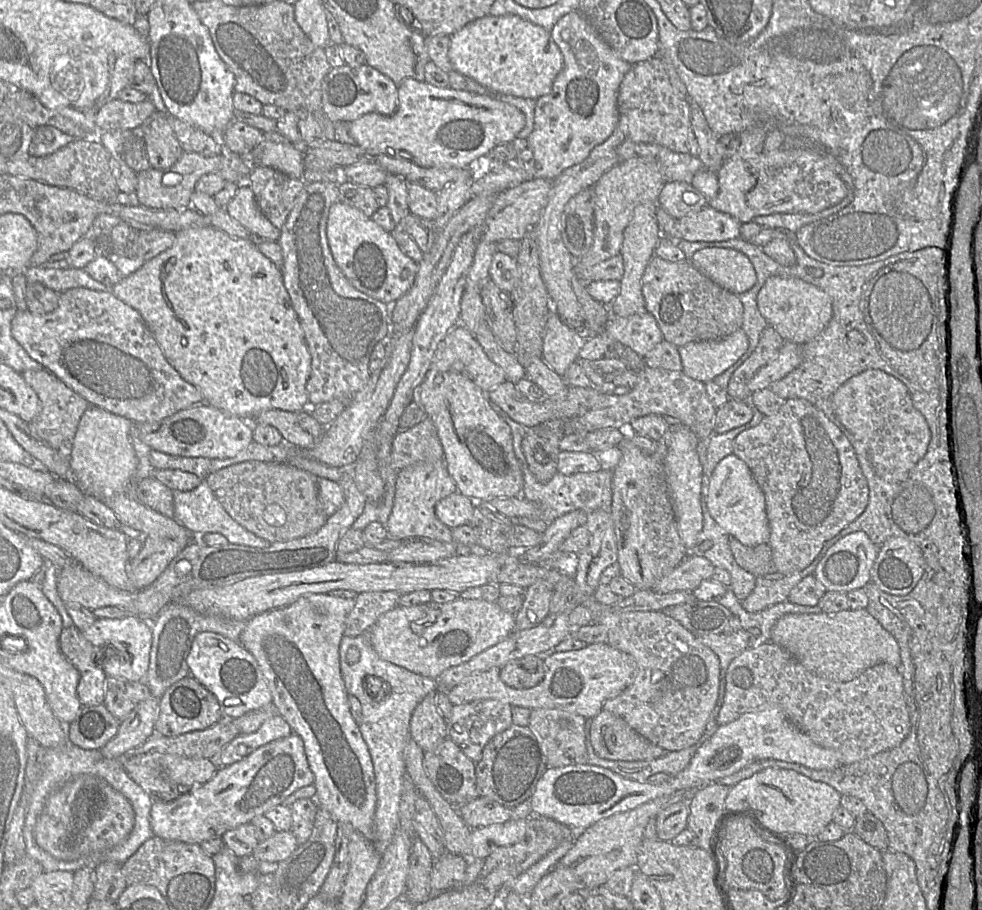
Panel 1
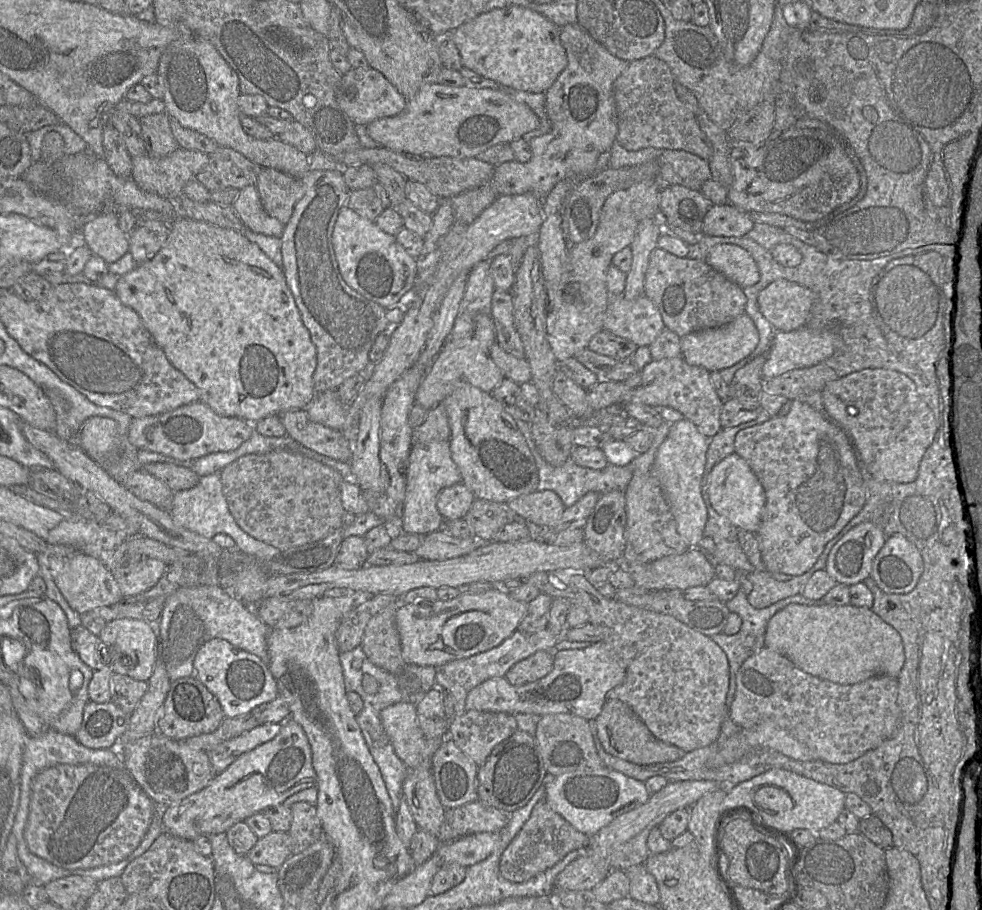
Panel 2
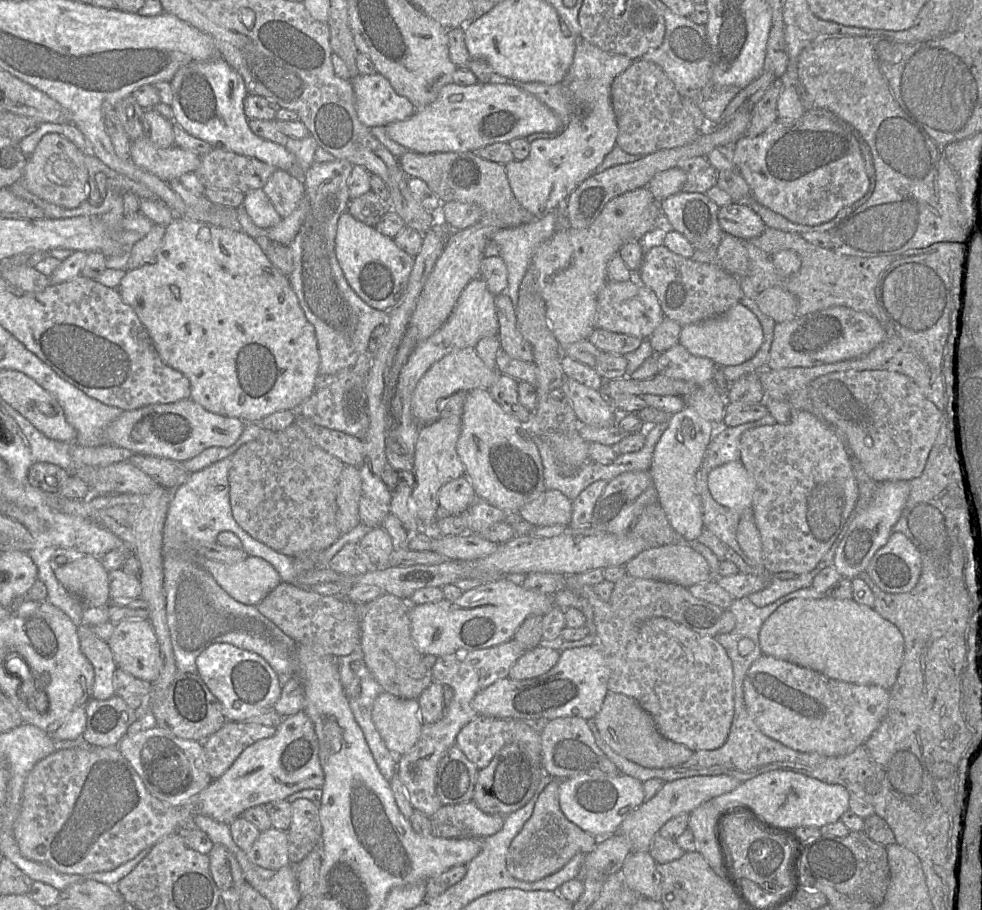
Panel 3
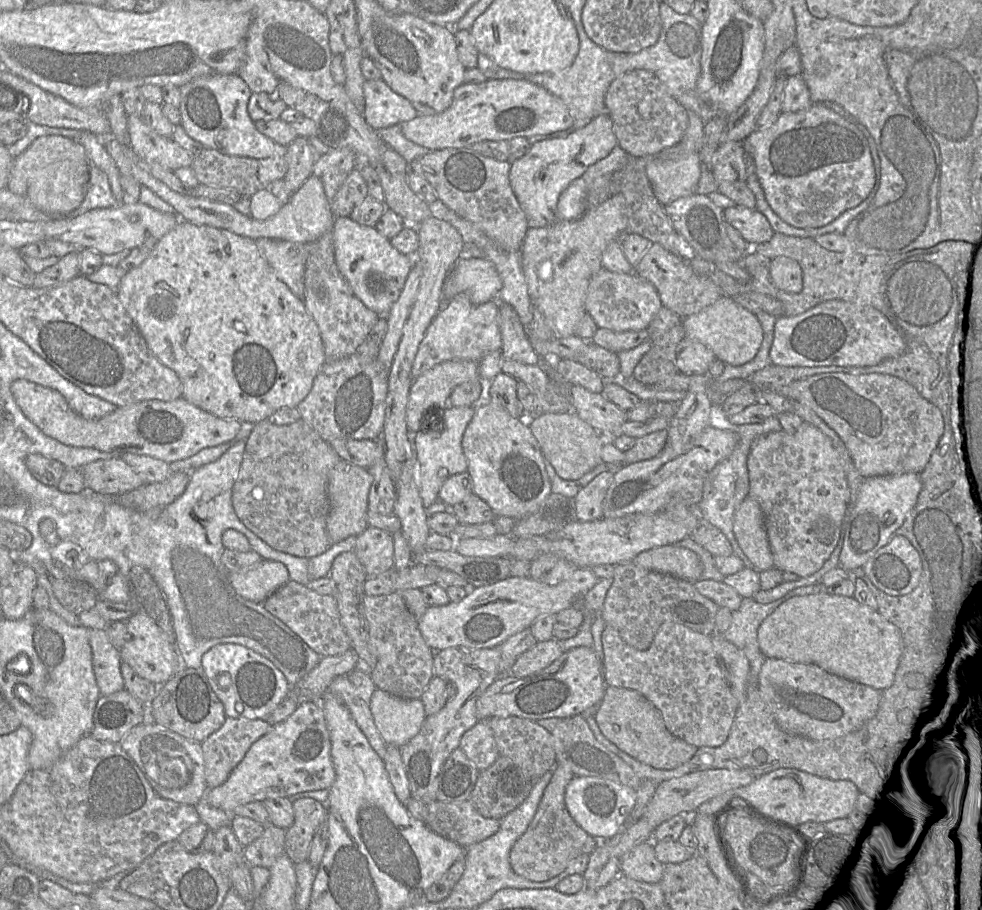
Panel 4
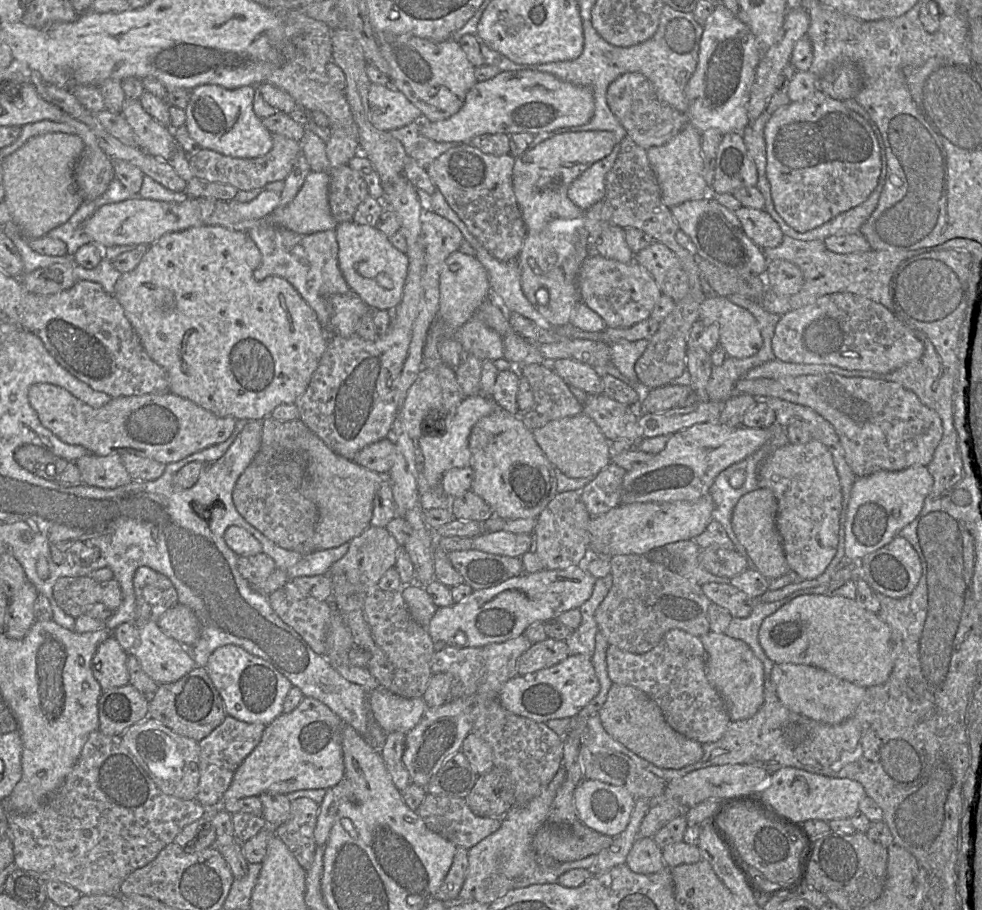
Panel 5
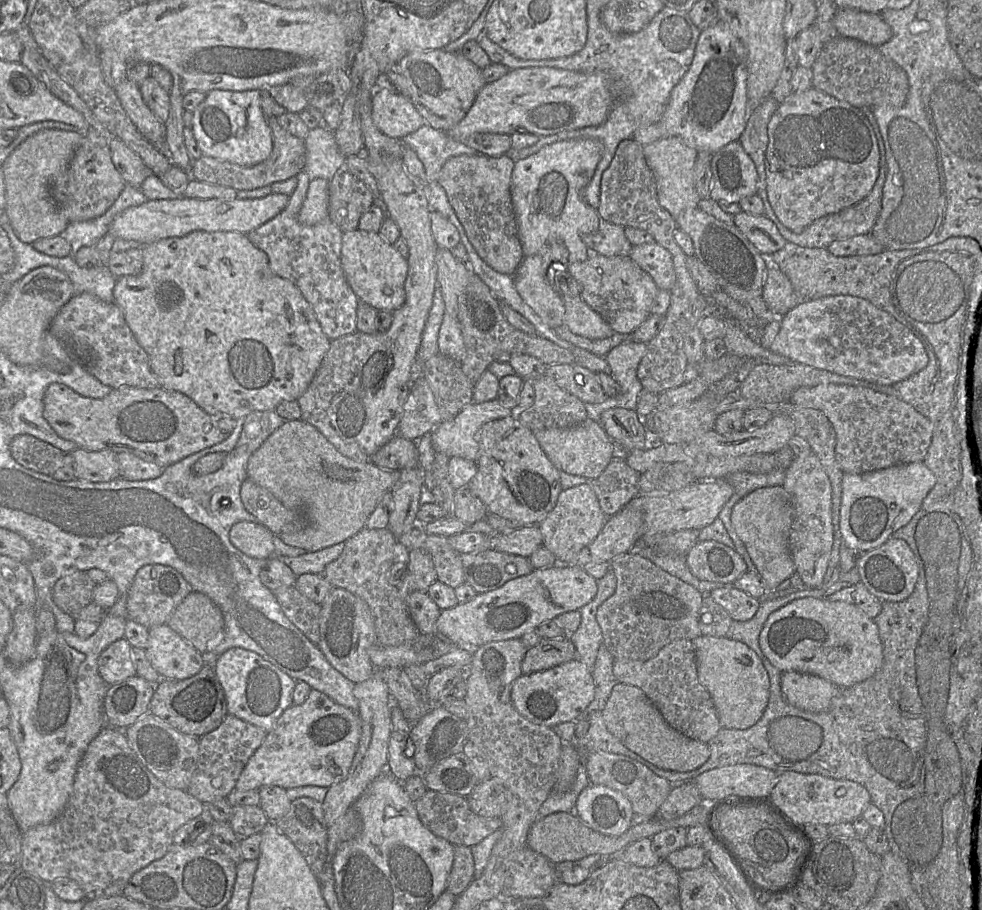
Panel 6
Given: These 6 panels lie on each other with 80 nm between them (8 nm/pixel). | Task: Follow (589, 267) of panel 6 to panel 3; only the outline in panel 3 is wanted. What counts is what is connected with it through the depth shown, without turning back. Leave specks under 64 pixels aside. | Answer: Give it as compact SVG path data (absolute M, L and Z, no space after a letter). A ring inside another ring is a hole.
M637 278L617 282L607 280L597 297L596 327L608 331L649 339L664 319L656 294Z

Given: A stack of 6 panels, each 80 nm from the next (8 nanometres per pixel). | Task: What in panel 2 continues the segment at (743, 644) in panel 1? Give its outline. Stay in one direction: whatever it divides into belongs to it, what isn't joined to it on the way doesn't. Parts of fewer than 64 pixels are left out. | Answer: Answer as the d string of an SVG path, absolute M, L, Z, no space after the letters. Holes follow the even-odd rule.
M719 633L711 636L710 638L717 643L721 649L725 652L730 669L730 681L728 693L726 696L726 705L727 705L727 714L728 708L730 707L735 691L736 691L736 673L743 664L743 662L753 655L752 650L748 650L743 645L744 641L748 636L743 637L741 634L733 636L733 637L725 637L725 634Z

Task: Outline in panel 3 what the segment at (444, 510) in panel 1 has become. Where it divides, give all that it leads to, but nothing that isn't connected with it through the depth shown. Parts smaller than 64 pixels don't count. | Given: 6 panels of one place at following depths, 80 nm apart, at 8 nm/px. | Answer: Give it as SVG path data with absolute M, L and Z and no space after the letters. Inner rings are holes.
M466 475L444 484L438 492L438 505L449 515L460 515L477 497Z

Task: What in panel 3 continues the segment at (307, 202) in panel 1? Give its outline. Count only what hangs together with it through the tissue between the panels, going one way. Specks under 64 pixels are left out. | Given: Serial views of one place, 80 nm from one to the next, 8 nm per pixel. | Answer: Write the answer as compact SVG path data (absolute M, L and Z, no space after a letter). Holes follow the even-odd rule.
M335 159L313 163L302 178L309 204L308 214L293 241L288 245L293 271L288 276L299 304L315 329L320 355L319 375L336 374L351 369L359 356L368 351L374 329L386 324L388 311L369 306L349 286L335 254L335 237L340 215L350 202L347 180L353 164Z

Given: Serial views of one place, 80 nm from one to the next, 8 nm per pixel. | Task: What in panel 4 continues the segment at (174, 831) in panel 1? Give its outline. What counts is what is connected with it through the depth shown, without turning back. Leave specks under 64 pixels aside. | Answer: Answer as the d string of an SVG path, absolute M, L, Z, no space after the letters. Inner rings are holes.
M302 701L284 721L275 724L270 731L254 742L228 779L215 788L208 789L204 799L216 808L228 813L253 801L289 797L296 793L328 789L335 781L335 769L331 759L331 742L323 709L318 701Z

